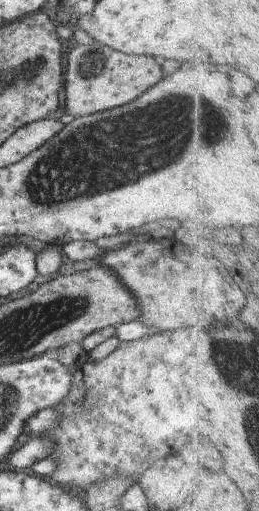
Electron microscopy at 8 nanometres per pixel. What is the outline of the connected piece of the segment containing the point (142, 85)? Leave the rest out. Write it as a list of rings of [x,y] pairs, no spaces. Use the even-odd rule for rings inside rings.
[[[76,47],[70,51],[66,73],[64,73],[64,107],[65,113],[77,118],[78,115],[90,115],[96,111],[106,111],[118,105],[124,105],[138,95],[142,95],[148,87],[152,87],[160,77],[160,67],[152,57],[134,57],[126,53],[112,51],[110,47],[102,47],[102,63],[76,63],[78,57],[92,53],[90,47]]]

